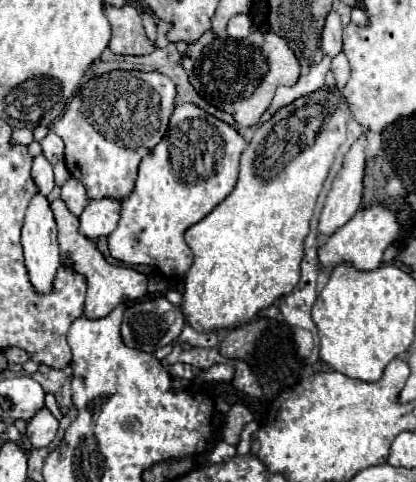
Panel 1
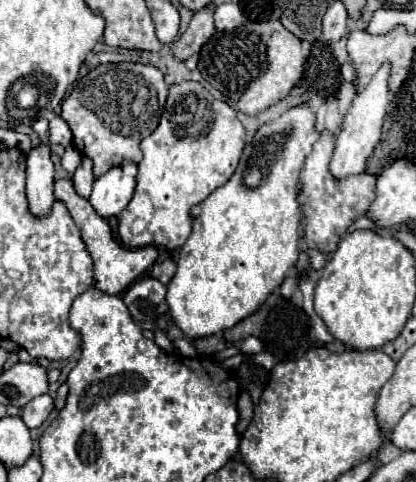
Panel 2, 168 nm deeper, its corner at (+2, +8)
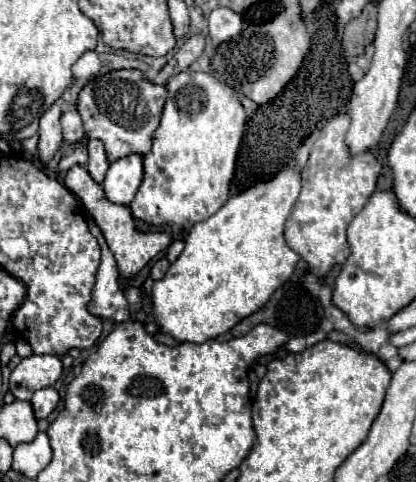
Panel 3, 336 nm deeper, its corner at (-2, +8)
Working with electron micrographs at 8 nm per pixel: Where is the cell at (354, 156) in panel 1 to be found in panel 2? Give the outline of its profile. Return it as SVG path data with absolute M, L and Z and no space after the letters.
M384 64L372 78L372 82L354 98L350 112L344 118L342 124L342 132L336 140L336 148L334 148L334 156L330 160L330 174L334 176L334 180L344 180L346 176L352 174L362 174L368 156L372 154L374 146L380 140L380 130L382 130L382 120L386 114L386 106L388 106L388 72L390 66Z

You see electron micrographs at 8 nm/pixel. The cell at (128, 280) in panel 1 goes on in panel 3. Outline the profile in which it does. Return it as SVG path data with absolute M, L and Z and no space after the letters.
M84 166L70 168L64 182L80 198L80 202L84 204L88 214L102 228L104 238L108 242L108 248L114 252L114 258L118 262L118 270L124 278L130 278L130 276L138 274L152 258L156 258L160 254L160 250L166 250L170 246L172 236L168 232L164 232L164 230L152 230L152 232L138 230L136 222L134 222L134 216L130 212L130 206L122 206L122 204L114 204L114 202L106 200L104 192L102 192L102 186L98 182L94 182L94 178L90 176L90 172L86 172Z

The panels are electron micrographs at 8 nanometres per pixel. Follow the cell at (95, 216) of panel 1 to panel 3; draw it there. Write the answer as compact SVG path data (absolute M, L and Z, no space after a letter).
M140 154L124 156L110 164L110 170L102 182L106 198L114 204L130 204L142 184L144 166Z

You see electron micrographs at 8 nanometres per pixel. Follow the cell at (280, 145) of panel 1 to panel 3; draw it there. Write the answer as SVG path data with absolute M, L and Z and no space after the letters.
M290 162L272 180L232 196L208 220L194 224L182 254L166 276L152 284L152 314L158 328L178 342L202 344L260 310L300 260L284 240L284 224L298 194L300 174Z

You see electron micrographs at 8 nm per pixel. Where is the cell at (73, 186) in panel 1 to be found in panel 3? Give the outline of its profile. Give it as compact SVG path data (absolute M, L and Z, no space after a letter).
M90 140L88 142L88 172L98 184L104 180L108 166L110 162L106 160L104 144L100 140Z

